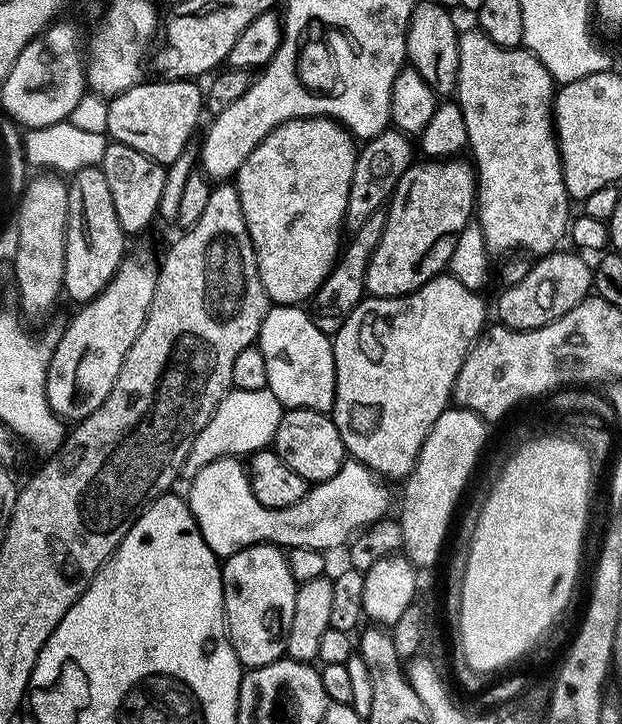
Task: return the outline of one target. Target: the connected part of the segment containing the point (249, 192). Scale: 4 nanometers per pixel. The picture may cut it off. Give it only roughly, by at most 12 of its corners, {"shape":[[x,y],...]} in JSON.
{"shape":[[275,128],[238,173],[269,301],[304,306],[342,255],[358,144]]}

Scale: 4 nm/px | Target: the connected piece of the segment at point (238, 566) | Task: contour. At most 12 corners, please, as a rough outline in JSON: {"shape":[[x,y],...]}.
{"shape":[[259,544],[223,561],[224,618],[245,669],[285,659],[297,582]]}

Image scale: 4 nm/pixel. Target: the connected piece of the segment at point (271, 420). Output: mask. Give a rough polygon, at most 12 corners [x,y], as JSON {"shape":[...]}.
{"shape":[[233,390],[184,463],[195,480],[220,459],[275,445],[285,407],[269,390]]}

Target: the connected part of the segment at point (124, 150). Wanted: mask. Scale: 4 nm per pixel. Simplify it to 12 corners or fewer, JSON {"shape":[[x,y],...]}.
{"shape":[[109,143],[100,167],[121,231],[153,227],[167,169]]}

